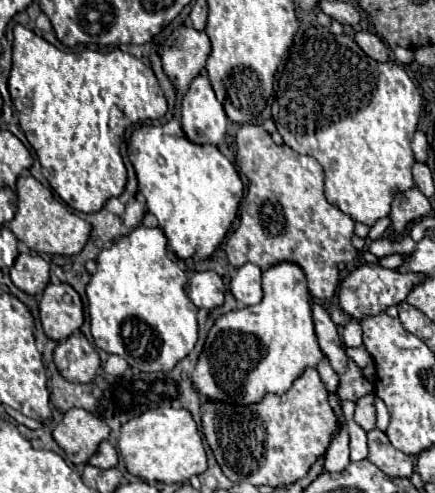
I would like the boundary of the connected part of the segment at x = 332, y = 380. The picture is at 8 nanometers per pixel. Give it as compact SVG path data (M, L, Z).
M327 359L321 361L317 365L317 371L319 371L319 375L321 375L321 379L323 379L325 387L327 387L327 393L335 393L337 387L339 387L339 377L337 377L335 369L329 365L329 361Z

